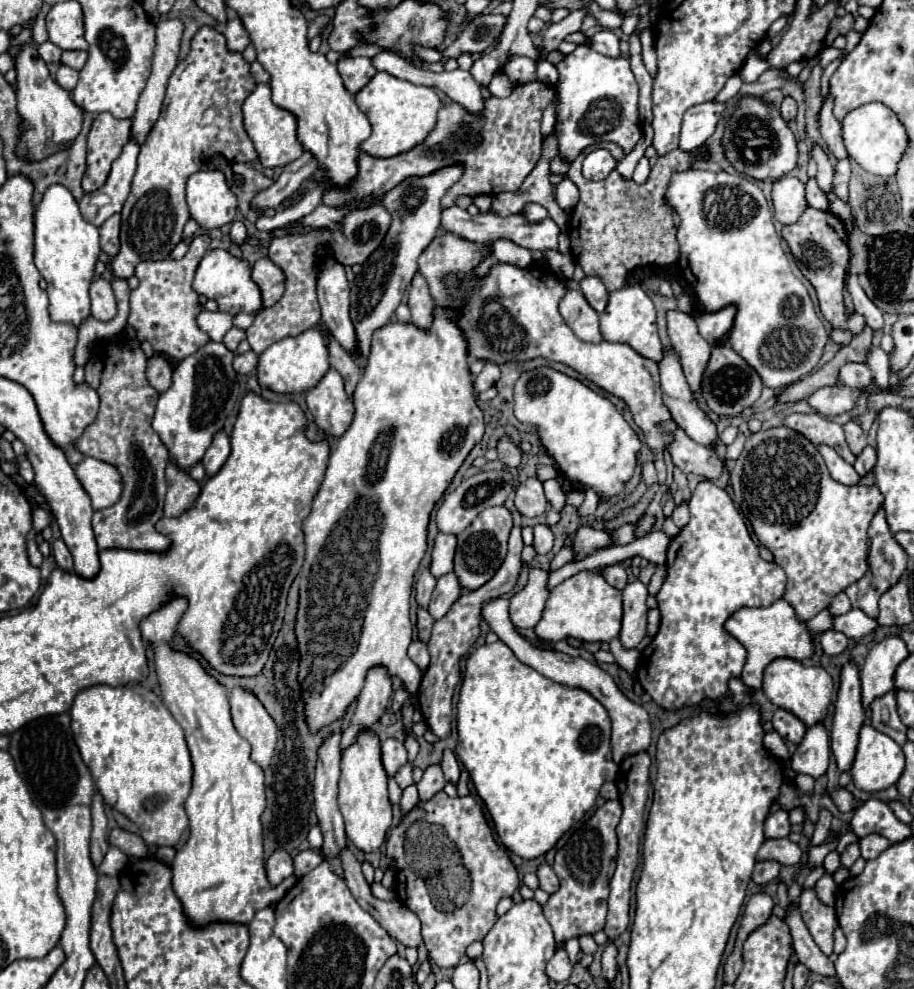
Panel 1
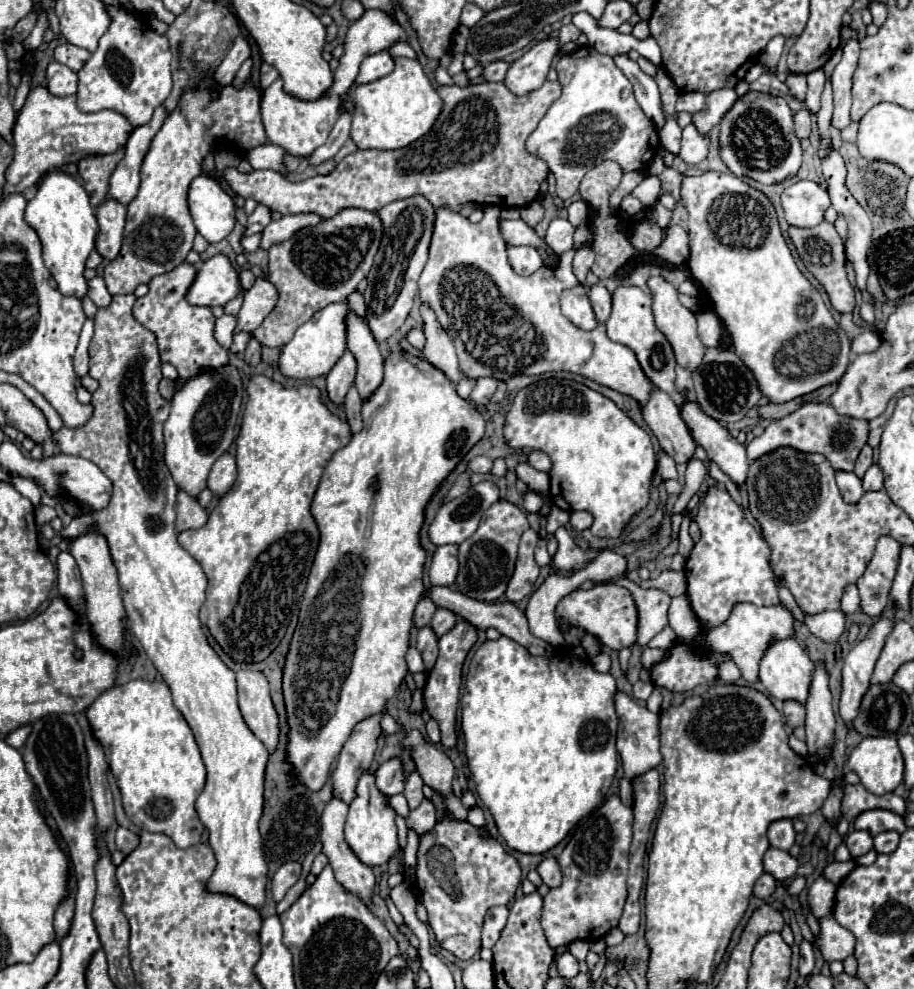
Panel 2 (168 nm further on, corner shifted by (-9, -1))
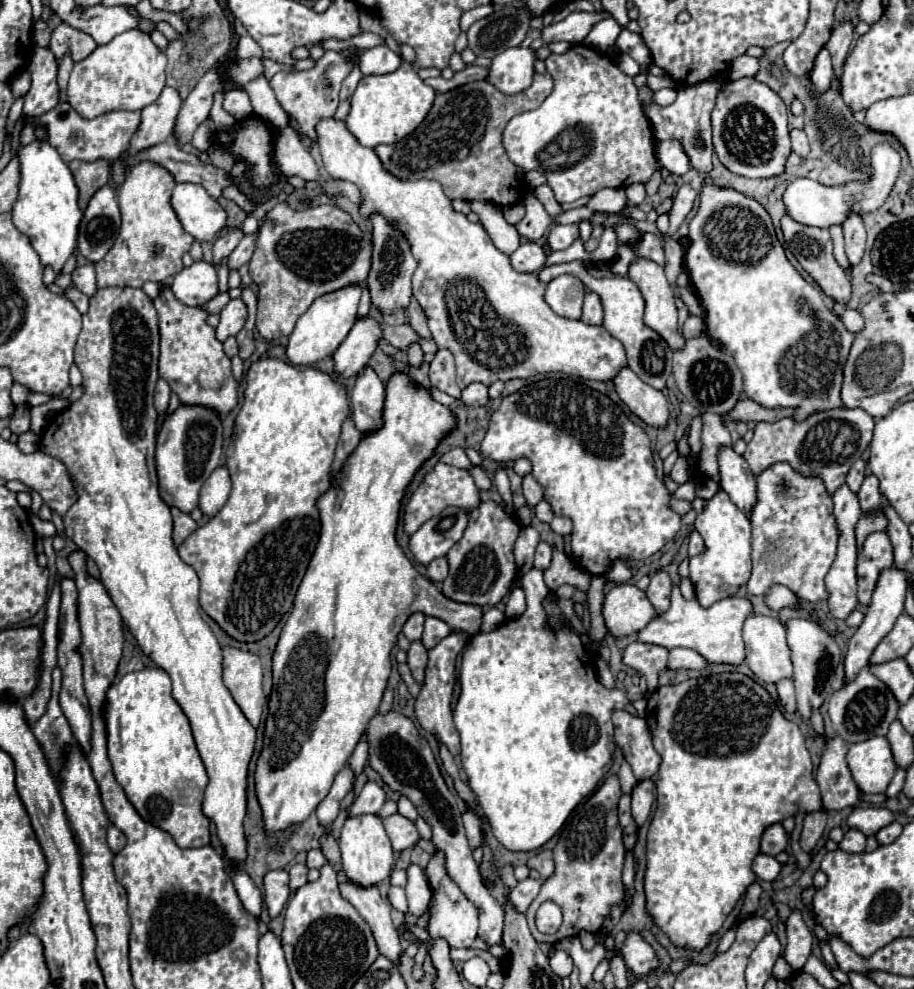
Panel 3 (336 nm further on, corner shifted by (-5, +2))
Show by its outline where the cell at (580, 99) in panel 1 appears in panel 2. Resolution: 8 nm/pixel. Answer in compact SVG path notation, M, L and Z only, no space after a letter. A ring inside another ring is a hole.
M580 47L574 53L562 55L556 65L556 71L558 71L558 81L562 85L562 95L548 109L548 113L544 115L536 131L526 141L526 149L542 157L548 163L550 171L554 173L556 195L560 199L570 199L578 191L578 185L584 173L592 169L594 165L598 165L598 161L604 161L604 159L616 159L624 171L644 169L658 151L658 145L660 145L658 131L656 127L650 125L650 119L644 115L642 107L634 99L634 89L630 81L614 65L612 57L598 53L594 47Z

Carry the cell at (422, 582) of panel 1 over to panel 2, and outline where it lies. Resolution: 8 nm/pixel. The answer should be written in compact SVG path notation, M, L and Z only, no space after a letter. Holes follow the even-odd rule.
M422 597L422 599L420 599L420 603L416 605L416 611L414 611L414 623L416 623L416 627L430 625L434 611L436 611L434 601L432 601L430 597Z

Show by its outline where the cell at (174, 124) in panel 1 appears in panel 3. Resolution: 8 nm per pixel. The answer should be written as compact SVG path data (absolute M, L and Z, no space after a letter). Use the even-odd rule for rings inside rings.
M142 162L142 166L134 166L126 174L122 186L118 188L122 228L110 252L96 262L98 288L142 288L148 280L164 282L168 276L174 276L184 268L182 256L190 250L194 238L182 230L182 224L170 206L170 190L174 184L174 178L170 178L162 166L154 166L154 162Z

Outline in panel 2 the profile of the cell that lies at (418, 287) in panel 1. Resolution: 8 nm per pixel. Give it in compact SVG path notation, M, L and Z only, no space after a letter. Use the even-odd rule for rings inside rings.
M428 303L420 305L420 315L424 319L424 335L426 335L426 345L422 349L424 357L432 365L442 369L452 381L458 381L460 371L458 371L458 359L456 359L454 343L450 341L448 333L438 323L436 313L432 311L432 307Z

